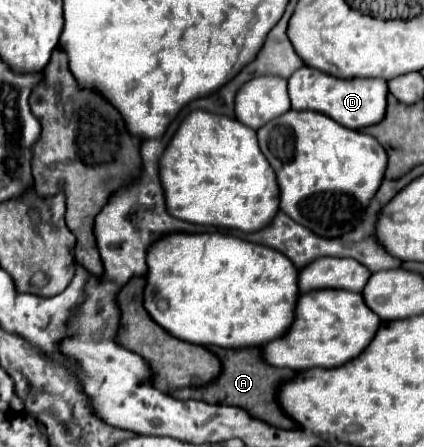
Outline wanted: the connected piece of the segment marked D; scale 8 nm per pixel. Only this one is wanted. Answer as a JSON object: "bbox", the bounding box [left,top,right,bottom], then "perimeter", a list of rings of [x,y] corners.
{"bbox":[288,67,388,129],"perimeter":[[[312,67],[294,71],[288,79],[288,95],[292,109],[324,113],[348,129],[364,129],[380,123],[388,105],[388,87],[384,79],[338,79]]]}

